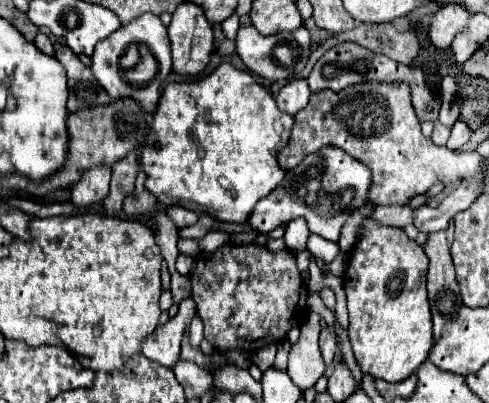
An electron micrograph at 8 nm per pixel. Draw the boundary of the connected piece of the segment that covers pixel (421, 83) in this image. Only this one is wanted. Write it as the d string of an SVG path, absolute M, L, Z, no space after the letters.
M343 42L343 44L337 44L335 48L327 50L313 66L309 78L309 88L311 92L319 92L323 88L329 88L329 90L343 90L347 86L353 86L353 84L359 84L359 82L407 82L409 88L411 88L411 96L413 96L413 106L417 110L417 116L419 118L429 118L429 120L435 120L435 130L433 130L433 136L431 140L439 146L445 146L447 140L449 140L449 134L451 134L451 128L443 126L439 120L437 120L437 108L439 108L439 102L433 100L431 92L427 90L425 86L425 80L423 80L423 72L419 68L409 68L405 64L397 64L393 60L389 60L387 56L383 54L375 54L355 42Z

